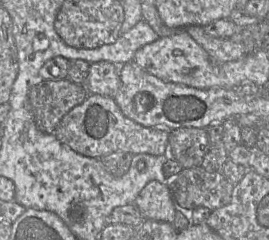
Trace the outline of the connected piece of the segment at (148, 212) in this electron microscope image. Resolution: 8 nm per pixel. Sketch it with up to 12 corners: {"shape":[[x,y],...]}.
{"shape":[[152,180],[134,201],[144,220],[173,223],[167,184]]}

